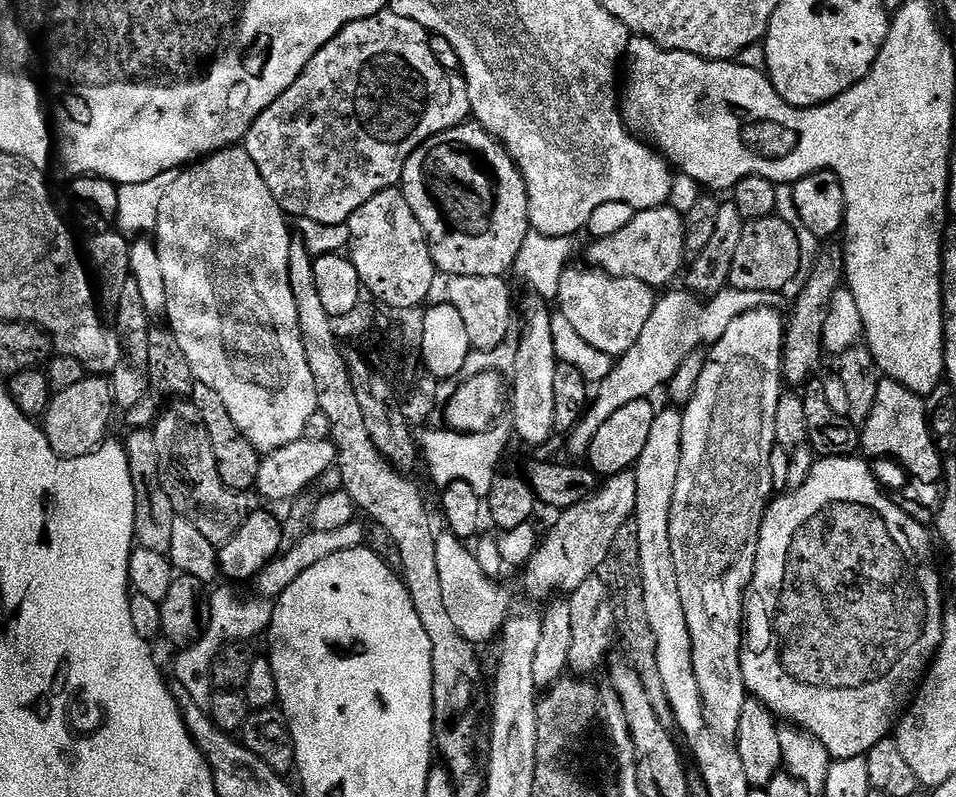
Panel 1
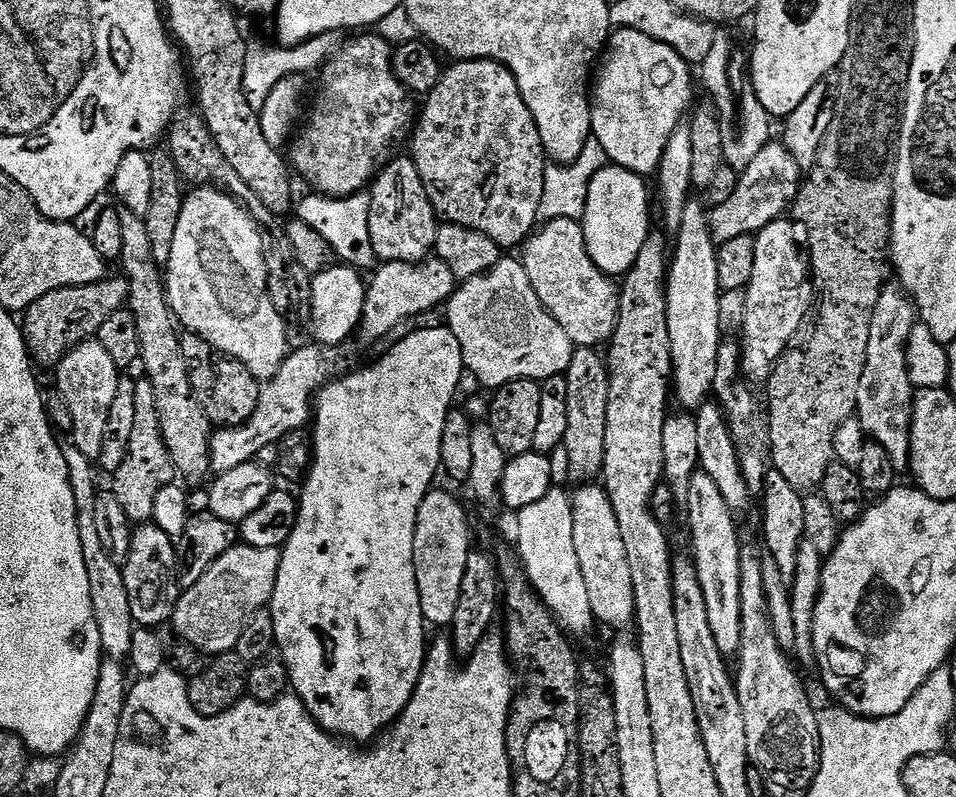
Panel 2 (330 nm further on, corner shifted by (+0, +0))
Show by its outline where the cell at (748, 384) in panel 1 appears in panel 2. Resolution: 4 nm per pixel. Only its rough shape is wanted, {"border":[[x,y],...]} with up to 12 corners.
{"border":[[791,219],[755,233],[740,367],[767,381],[814,304]]}

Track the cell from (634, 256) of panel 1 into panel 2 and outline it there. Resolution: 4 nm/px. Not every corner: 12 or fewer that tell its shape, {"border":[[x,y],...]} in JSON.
{"border":[[771,142],[708,212],[717,242],[781,219],[802,169]]}

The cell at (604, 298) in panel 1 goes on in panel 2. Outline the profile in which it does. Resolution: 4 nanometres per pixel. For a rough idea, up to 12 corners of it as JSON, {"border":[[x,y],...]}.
{"border":[[579,220],[522,245],[534,294],[576,348],[611,341],[620,289]]}

